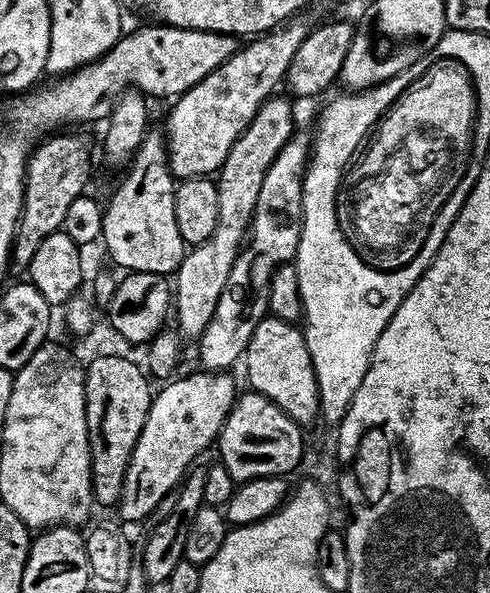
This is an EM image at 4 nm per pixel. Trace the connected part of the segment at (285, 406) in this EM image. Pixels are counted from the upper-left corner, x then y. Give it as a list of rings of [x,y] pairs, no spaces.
[[[275,317],[258,321],[244,350],[243,367],[248,374],[247,386],[277,403],[296,423],[307,425],[321,418],[314,361],[310,361],[310,349],[296,323]]]

